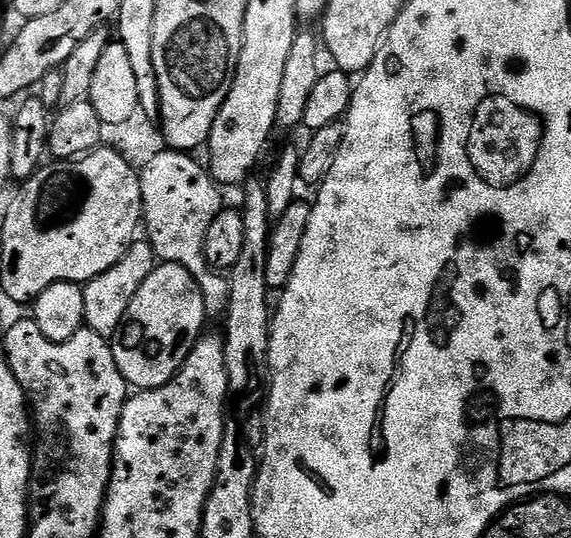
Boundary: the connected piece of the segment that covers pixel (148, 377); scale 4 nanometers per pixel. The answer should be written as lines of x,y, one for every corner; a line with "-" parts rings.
159,263
155,266
152,274
148,274
148,278
144,278
140,290
136,290
136,298
132,298
122,319
122,326
112,338
116,366
127,385
131,389
141,390
159,388
167,384
188,358
198,337
203,335
205,328
202,327
206,323
208,323
208,317
204,298
194,276
184,266
166,263

